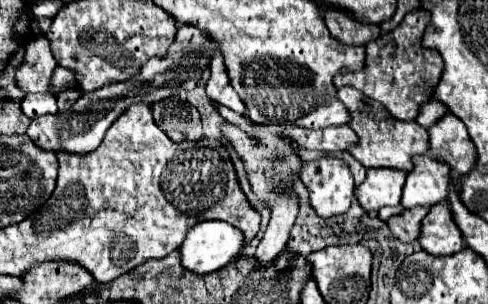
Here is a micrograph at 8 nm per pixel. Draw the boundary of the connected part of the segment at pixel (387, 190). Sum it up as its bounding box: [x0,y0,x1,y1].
[355,168,407,212]

